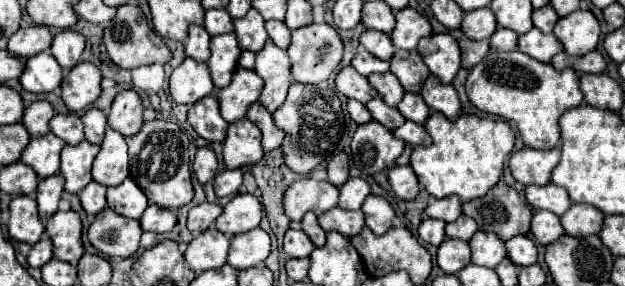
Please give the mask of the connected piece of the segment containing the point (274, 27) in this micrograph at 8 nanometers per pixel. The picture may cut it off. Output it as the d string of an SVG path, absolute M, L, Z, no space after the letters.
M268 20L268 22L266 22L266 30L268 30L268 36L272 38L272 42L274 42L278 48L282 48L282 50L288 48L288 44L290 44L290 30L288 30L288 26L286 26L284 22Z

